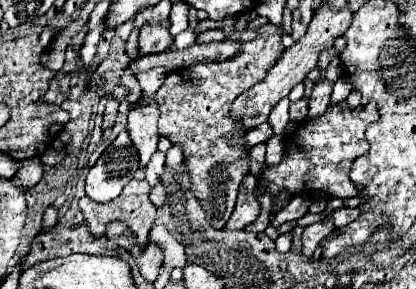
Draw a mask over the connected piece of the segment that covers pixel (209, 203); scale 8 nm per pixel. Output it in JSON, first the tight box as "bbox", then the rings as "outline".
{"bbox":[154,22,286,230],"outline":[[[268,22],[268,24],[260,26],[256,32],[258,32],[258,36],[254,40],[240,42],[240,50],[236,56],[222,60],[222,62],[196,62],[188,68],[170,72],[166,76],[166,82],[154,92],[154,100],[160,110],[158,132],[162,138],[168,138],[174,146],[182,148],[184,164],[186,164],[188,176],[190,176],[190,192],[194,192],[198,196],[198,202],[204,208],[208,222],[218,230],[224,228],[224,224],[232,216],[240,182],[244,180],[244,176],[248,174],[248,168],[250,168],[248,148],[244,146],[244,142],[246,142],[244,130],[242,130],[240,122],[236,122],[236,118],[230,116],[230,106],[240,94],[244,94],[250,86],[260,82],[266,76],[266,72],[276,64],[276,58],[280,58],[280,54],[286,50],[282,46],[280,26]]]}

